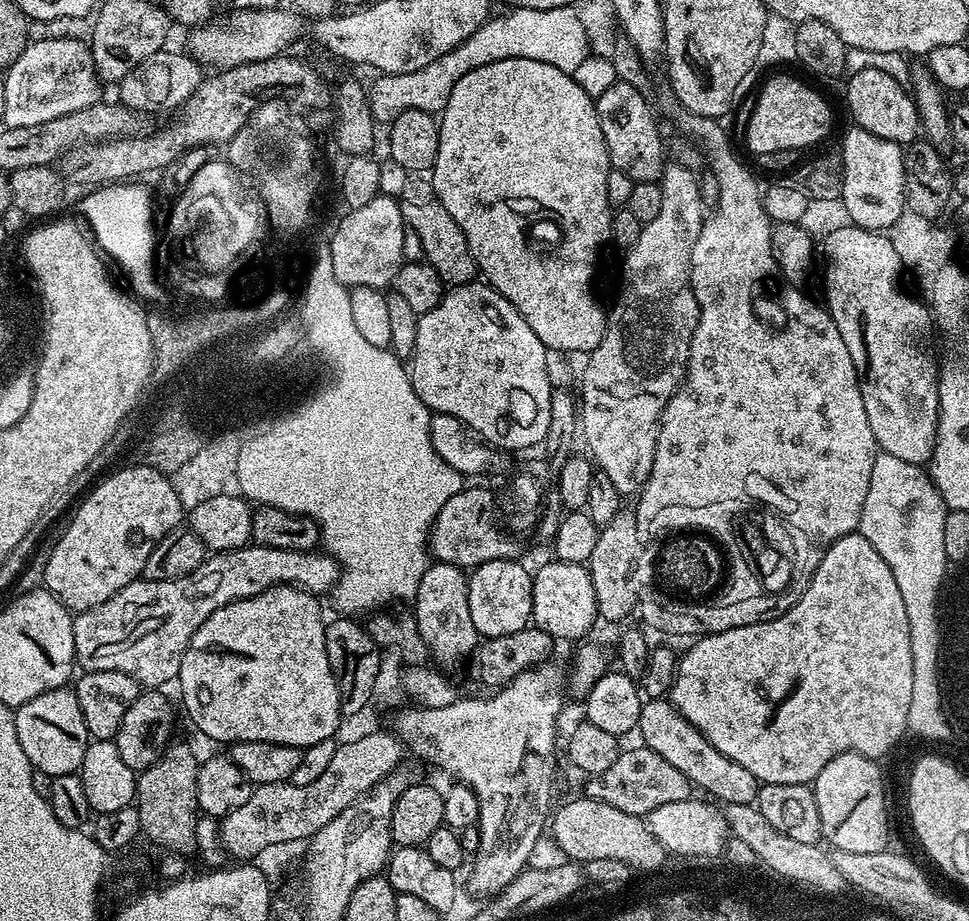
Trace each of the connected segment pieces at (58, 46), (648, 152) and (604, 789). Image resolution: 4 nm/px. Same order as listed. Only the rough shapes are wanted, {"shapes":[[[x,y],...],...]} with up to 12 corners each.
{"shapes":[[[33,39],[7,69],[7,127],[101,99],[92,50]],[[614,83],[595,97],[608,162],[638,184],[664,175],[650,100]],[[625,747],[587,795],[647,818],[694,785],[662,754]]]}

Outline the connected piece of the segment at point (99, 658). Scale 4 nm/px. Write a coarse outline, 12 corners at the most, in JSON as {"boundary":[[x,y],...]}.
{"boundary":[[245,546],[138,579],[72,621],[84,672],[156,690],[222,606],[329,593],[319,551]]}

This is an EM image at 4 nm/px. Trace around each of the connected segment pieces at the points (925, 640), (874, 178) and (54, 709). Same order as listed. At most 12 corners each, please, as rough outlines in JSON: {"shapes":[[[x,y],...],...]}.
{"shapes":[[[880,452],[859,533],[910,622],[908,732],[946,735],[932,600],[946,505],[921,465]],[[849,127],[838,196],[853,225],[886,230],[906,211],[904,153]],[[71,687],[15,709],[35,771],[79,773],[90,737]]]}

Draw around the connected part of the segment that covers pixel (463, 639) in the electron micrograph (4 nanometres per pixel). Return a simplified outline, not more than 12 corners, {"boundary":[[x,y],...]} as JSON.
{"boundary":[[431,563],[412,606],[427,653],[452,666],[480,642],[467,573]]}

